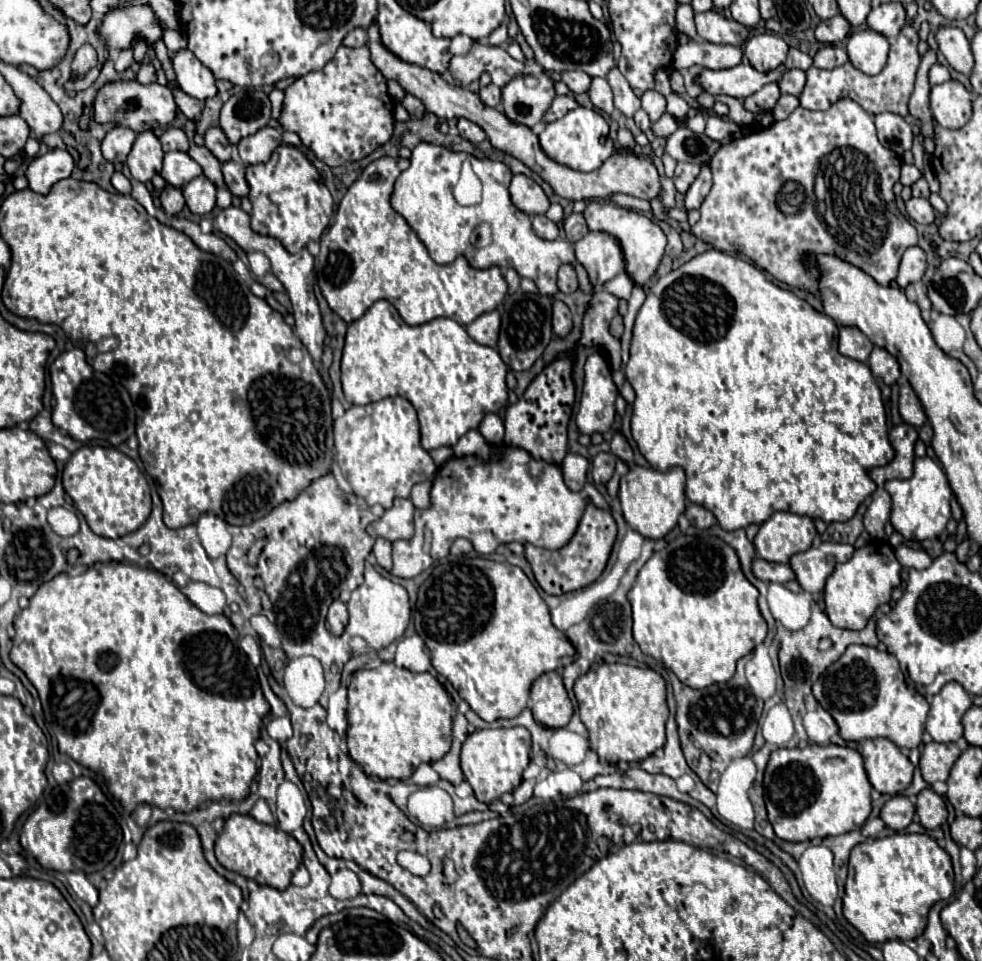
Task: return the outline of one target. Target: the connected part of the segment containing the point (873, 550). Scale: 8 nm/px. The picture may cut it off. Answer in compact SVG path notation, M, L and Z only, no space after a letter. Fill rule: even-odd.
M867 544L851 556L851 560L835 566L835 572L827 578L823 598L825 598L825 614L831 624L845 630L863 630L867 620L873 616L879 604L891 600L891 590L895 584L901 584L901 564L893 556L893 548L889 544Z

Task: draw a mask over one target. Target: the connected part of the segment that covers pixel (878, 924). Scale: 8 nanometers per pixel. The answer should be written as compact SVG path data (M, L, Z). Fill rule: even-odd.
M891 834L851 850L843 916L873 944L911 940L923 934L929 908L953 894L949 854L927 834Z

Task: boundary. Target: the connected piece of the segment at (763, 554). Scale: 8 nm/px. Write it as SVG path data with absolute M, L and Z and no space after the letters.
M775 512L757 532L753 544L757 556L767 562L789 562L797 552L805 552L817 530L809 516Z

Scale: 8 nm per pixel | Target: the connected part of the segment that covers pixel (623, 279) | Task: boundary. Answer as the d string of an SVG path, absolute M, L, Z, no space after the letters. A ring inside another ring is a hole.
M623 272L623 274L615 276L615 280L609 280L605 288L607 288L611 294L615 294L615 296L621 296L621 298L625 298L625 296L629 296L629 294L631 294L633 280L629 278L629 274L627 274L627 272Z

